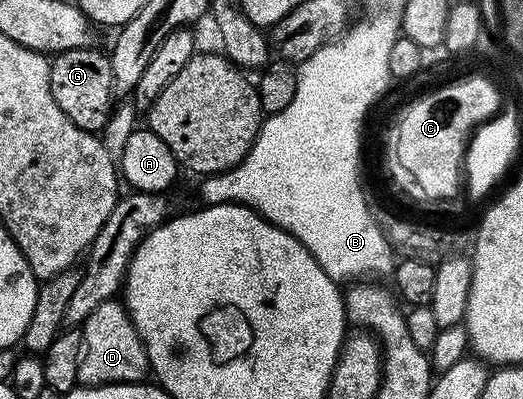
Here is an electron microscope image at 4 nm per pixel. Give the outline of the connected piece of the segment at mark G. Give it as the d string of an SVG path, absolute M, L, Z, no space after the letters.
M74 48L58 53L51 60L49 86L57 106L61 106L65 118L69 118L73 126L99 134L111 120L111 107L117 103L117 97L110 55L106 51L98 52L97 48Z

